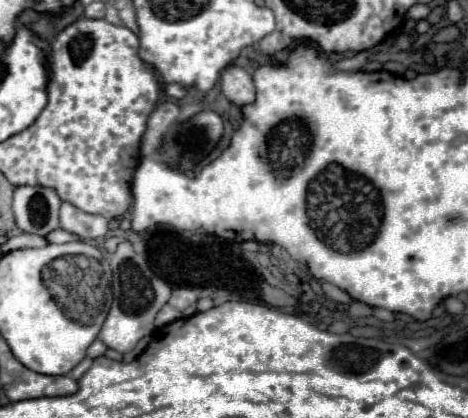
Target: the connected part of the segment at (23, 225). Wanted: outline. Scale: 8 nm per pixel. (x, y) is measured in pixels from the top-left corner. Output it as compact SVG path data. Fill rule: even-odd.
M16 187L14 191L14 217L16 225L24 233L48 237L58 229L60 197L54 189L44 187Z

